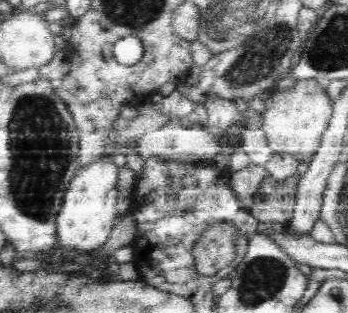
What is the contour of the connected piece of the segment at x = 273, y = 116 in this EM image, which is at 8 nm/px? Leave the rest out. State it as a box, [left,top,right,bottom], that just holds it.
[259,79,332,162]

